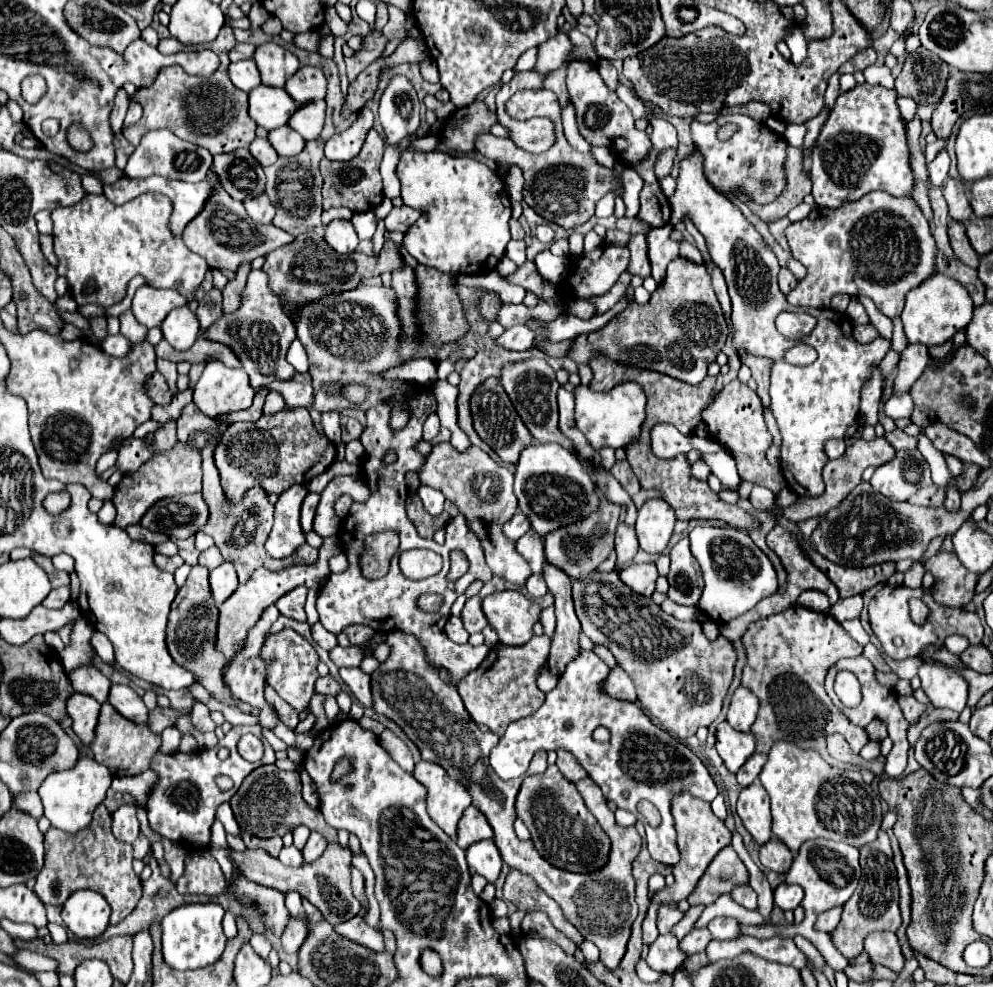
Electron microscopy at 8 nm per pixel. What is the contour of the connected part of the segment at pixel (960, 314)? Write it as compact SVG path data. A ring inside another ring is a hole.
M934 274L922 286L910 290L906 296L906 306L902 312L904 322L904 334L908 344L924 344L924 346L936 346L952 340L952 336L958 330L964 330L972 320L972 298L966 292L966 288L956 282L954 278L948 278L944 274Z

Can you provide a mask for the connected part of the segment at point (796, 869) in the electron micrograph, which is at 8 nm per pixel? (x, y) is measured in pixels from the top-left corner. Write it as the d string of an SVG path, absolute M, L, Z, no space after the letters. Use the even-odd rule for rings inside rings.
M818 838L818 840L810 840L810 842L804 842L798 856L794 858L792 862L792 868L788 870L786 874L786 882L788 884L798 884L804 888L804 900L802 900L802 906L806 910L806 918L798 925L791 926L753 926L753 925L741 925L741 932L743 935L755 937L757 939L769 939L774 936L780 936L784 938L794 938L796 935L804 936L806 940L810 940L816 950L822 954L822 958L834 968L834 970L844 970L848 966L846 958L842 958L842 954L838 954L838 950L834 950L832 944L828 944L828 934L826 932L820 932L814 928L816 924L816 918L818 914L834 908L834 906L842 906L846 904L846 900L854 894L856 890L856 884L858 884L858 874L860 874L860 864L858 864L858 850L854 846L848 846L844 842L830 842L830 840L824 840L824 838ZM828 878L848 878L846 886L838 888L834 886Z

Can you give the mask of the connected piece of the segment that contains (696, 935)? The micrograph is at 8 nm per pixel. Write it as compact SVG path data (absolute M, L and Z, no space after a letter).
M702 928L702 930L692 930L686 938L682 938L680 942L680 950L690 956L690 954L698 954L698 952L704 952L708 942L712 940L712 934L708 928Z

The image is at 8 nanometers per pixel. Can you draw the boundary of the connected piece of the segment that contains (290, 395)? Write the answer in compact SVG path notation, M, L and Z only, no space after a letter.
M272 382L266 386L268 390L280 392L286 400L286 408L310 408L312 406L312 384L302 382Z

